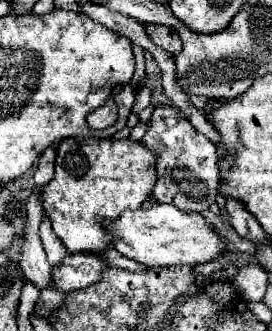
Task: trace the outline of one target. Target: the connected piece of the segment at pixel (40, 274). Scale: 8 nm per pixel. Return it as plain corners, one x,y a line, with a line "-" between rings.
32,194
26,204
26,226
24,232
20,234
22,250
18,258
18,266
22,268
24,276
36,286
36,288
46,288
50,286
50,264
46,260
46,252
42,248
42,240
38,234
38,226
42,222
42,210
40,210
40,198

